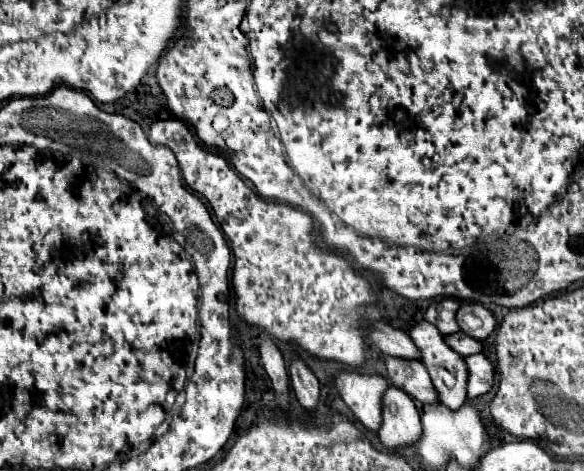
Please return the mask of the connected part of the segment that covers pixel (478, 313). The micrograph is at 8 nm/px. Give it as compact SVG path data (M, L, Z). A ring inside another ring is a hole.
M463 302L457 310L457 324L465 334L485 340L495 330L495 316L481 304Z

